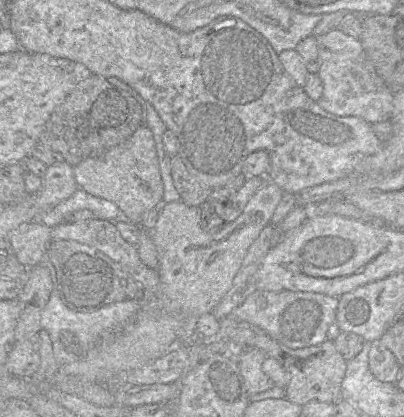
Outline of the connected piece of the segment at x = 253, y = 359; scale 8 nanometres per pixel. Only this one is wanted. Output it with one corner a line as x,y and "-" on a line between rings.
245,347
239,357
239,370
249,396
274,386
273,381
262,370
262,363
266,357
263,351
255,347

